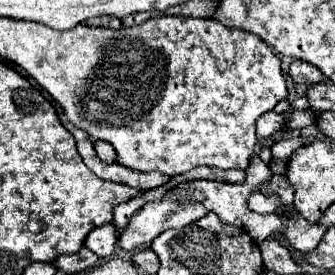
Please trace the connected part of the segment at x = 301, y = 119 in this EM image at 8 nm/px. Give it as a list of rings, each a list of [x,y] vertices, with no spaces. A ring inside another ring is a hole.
[[[306,109],[306,111],[292,111],[292,121],[286,123],[286,129],[294,131],[294,129],[300,129],[300,127],[308,127],[312,123],[314,123],[314,113],[310,109]]]

